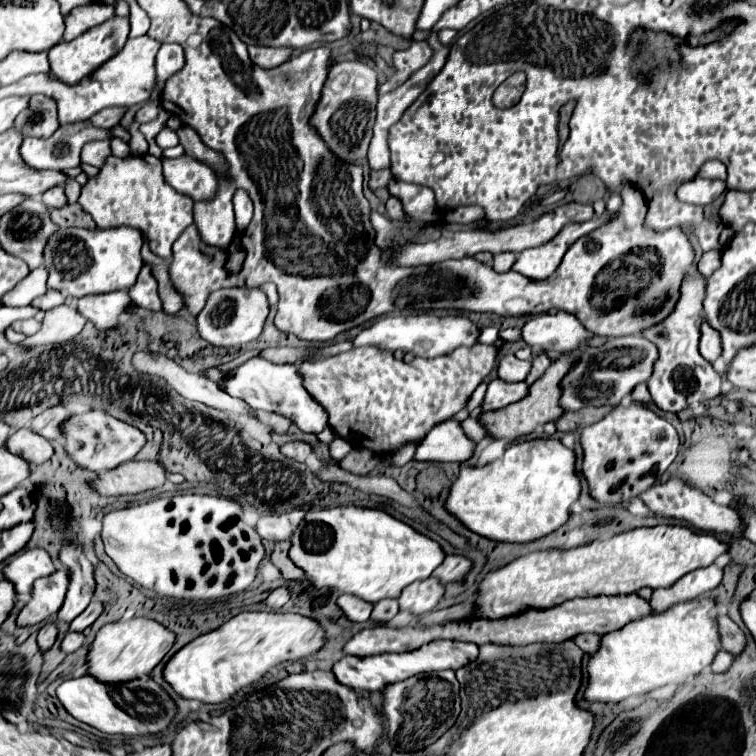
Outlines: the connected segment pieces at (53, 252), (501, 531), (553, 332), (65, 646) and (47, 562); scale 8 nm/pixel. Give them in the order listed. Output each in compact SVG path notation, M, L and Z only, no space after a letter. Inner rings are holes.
M59 228L43 250L43 266L49 272L47 286L63 294L81 298L85 294L103 294L113 290L129 290L141 270L143 236L137 228Z
M535 438L535 440L525 440L525 442L511 444L501 458L497 458L497 460L485 464L485 466L465 466L465 468L461 468L461 474L459 474L457 482L451 486L449 498L447 498L447 502L445 502L445 508L447 508L451 514L455 514L469 530L473 530L473 532L477 532L477 534L481 534L481 536L487 536L487 538L491 538L491 540L499 540L499 542L529 542L529 540L541 538L541 536L557 530L559 526L563 526L563 524L569 520L569 508L571 508L571 504L573 504L573 502L579 498L579 494L581 494L581 478L579 478L579 474L577 474L577 470L575 470L575 460L577 460L577 458L575 458L575 450L567 448L561 440Z
M557 312L557 314L541 314L531 318L523 326L523 340L533 346L547 352L571 352L579 346L587 344L587 340L593 338L593 332L589 332L573 314L569 312Z
M67 632L65 638L63 638L63 644L61 644L61 650L63 650L65 654L71 654L71 652L79 650L79 648L83 646L83 642L85 642L85 636L83 636L83 634Z
M29 548L13 556L13 560L3 568L3 578L13 582L17 594L29 594L37 578L53 572L55 564L51 556L43 548Z

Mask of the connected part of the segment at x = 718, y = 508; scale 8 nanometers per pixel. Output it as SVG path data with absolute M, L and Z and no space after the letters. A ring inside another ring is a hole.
M671 478L665 484L657 484L657 486L649 488L649 490L645 490L643 494L639 494L639 498L649 506L651 512L663 514L663 516L669 516L669 518L681 518L681 520L693 524L695 528L707 530L711 534L725 532L725 534L737 536L737 538L743 538L743 534L745 534L745 522L743 522L741 514L735 508L715 504L703 492L699 492L697 488L691 488L689 484L685 484L679 478Z

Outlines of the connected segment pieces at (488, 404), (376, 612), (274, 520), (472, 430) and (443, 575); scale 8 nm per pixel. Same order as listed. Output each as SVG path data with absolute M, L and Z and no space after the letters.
M491 380L487 384L487 392L485 392L485 398L483 398L483 404L481 404L481 410L497 410L505 404L511 404L515 400L521 400L527 392L527 384L525 382L505 382L505 380Z
M381 600L373 606L373 620L377 622L389 622L395 614L399 612L399 604L397 600Z
M295 508L291 512L285 512L285 514L269 514L269 516L263 516L259 518L257 522L257 532L263 540L269 540L269 542L281 542L281 540L287 540L293 536L293 532L299 528L301 520L305 518L305 510L303 508Z
M467 418L465 422L461 422L461 426L465 428L465 432L467 432L467 436L469 436L469 438L473 438L475 442L479 442L477 438L481 436L481 432L483 432L483 426L481 426L477 420L473 422L473 420L469 420L469 418Z
M449 554L445 558L445 562L441 564L441 568L437 568L437 572L433 572L435 578L439 578L441 584L449 584L449 582L461 582L465 580L465 576L469 574L469 570L473 568L473 560L461 554Z

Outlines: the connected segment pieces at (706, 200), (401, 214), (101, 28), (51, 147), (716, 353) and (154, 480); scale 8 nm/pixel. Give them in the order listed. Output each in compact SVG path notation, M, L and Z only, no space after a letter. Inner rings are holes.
M693 180L677 190L682 202L696 205L708 205L725 192L725 182L721 180Z
M391 196L389 200L387 200L387 214L389 214L389 218L393 220L393 222L401 222L401 220L405 220L405 210L403 210L403 204L401 204L401 200L399 198L395 198L395 196Z
M113 16L113 18L105 20L103 24L89 28L87 32L83 32L81 36L77 36L71 42L61 40L59 44L55 44L53 48L47 50L49 62L51 62L51 72L67 84L77 84L83 76L89 76L89 72L99 68L105 60L115 56L125 46L125 42L129 38L129 28L131 28L129 16Z
M89 122L65 124L55 130L51 138L25 138L21 144L21 160L29 168L65 170L79 166L79 154L89 140L111 138L109 130L93 128Z
M707 322L701 324L701 342L699 342L699 352L701 352L701 356L703 356L705 360L709 360L709 362L715 362L715 360L721 356L721 352L723 352L719 332L717 332L715 328L711 328Z
M129 460L121 466L99 472L93 480L93 490L101 496L121 496L121 494L137 494L151 488L163 486L167 480L165 468L159 462L139 462Z

